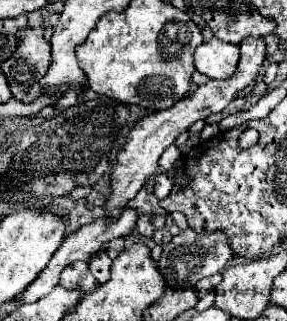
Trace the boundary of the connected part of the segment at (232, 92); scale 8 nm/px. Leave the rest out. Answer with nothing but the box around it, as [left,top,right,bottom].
[106,38,266,220]

